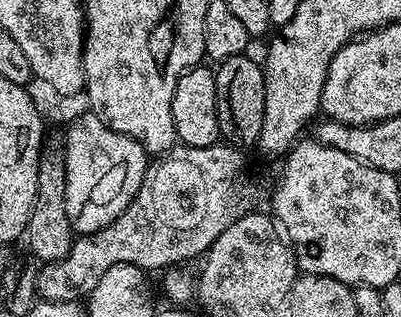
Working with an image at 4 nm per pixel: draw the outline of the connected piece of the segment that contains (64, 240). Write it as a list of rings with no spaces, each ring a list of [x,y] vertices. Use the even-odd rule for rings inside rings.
[[[58,136],[51,141],[49,138],[42,147],[42,155],[36,171],[36,199],[24,234],[24,241],[30,244],[31,251],[35,253],[33,256],[42,263],[64,259],[64,255],[68,255],[76,240],[74,228],[68,219],[68,207],[64,195],[65,182],[66,151],[63,138]]]

